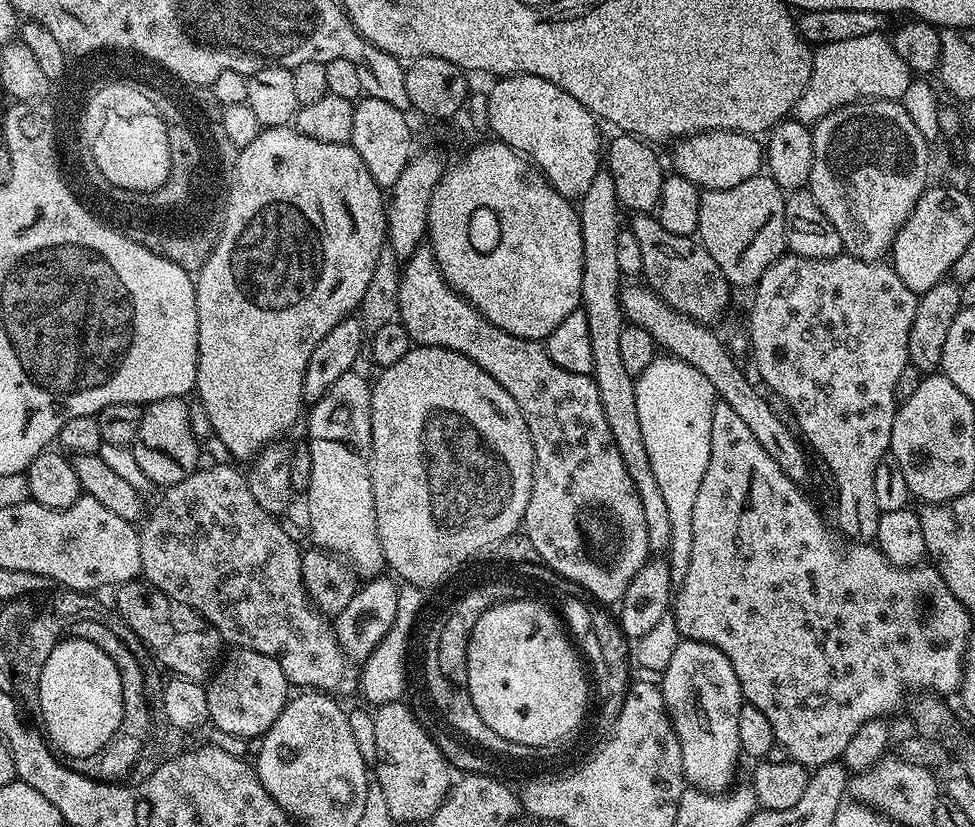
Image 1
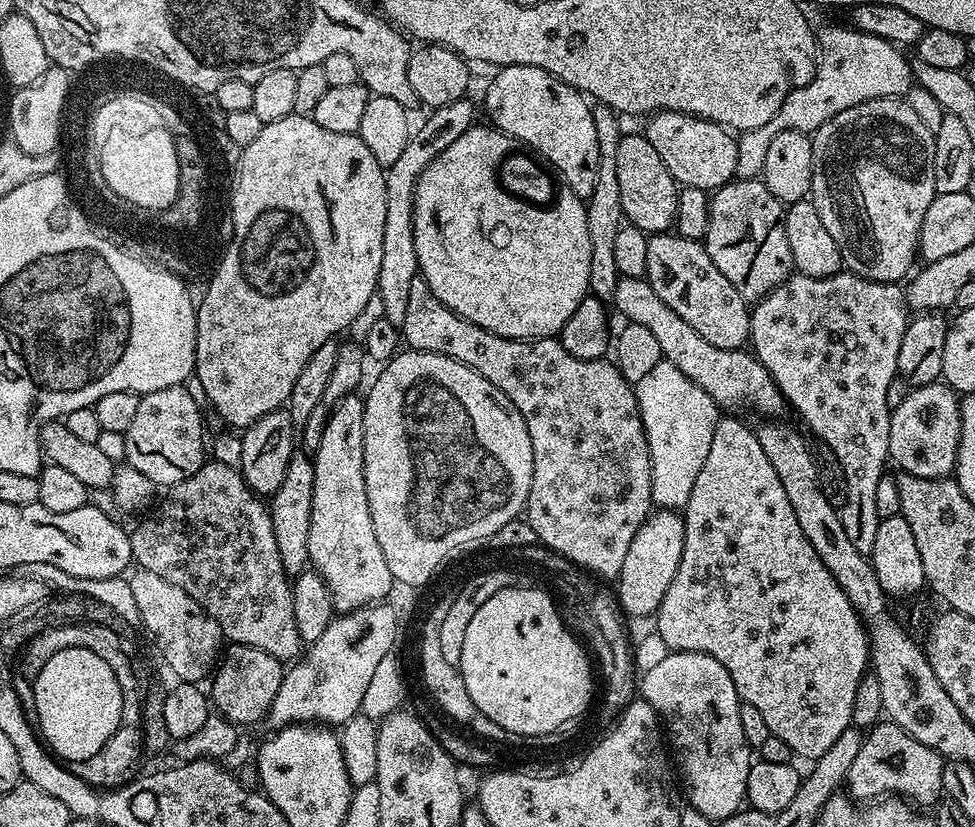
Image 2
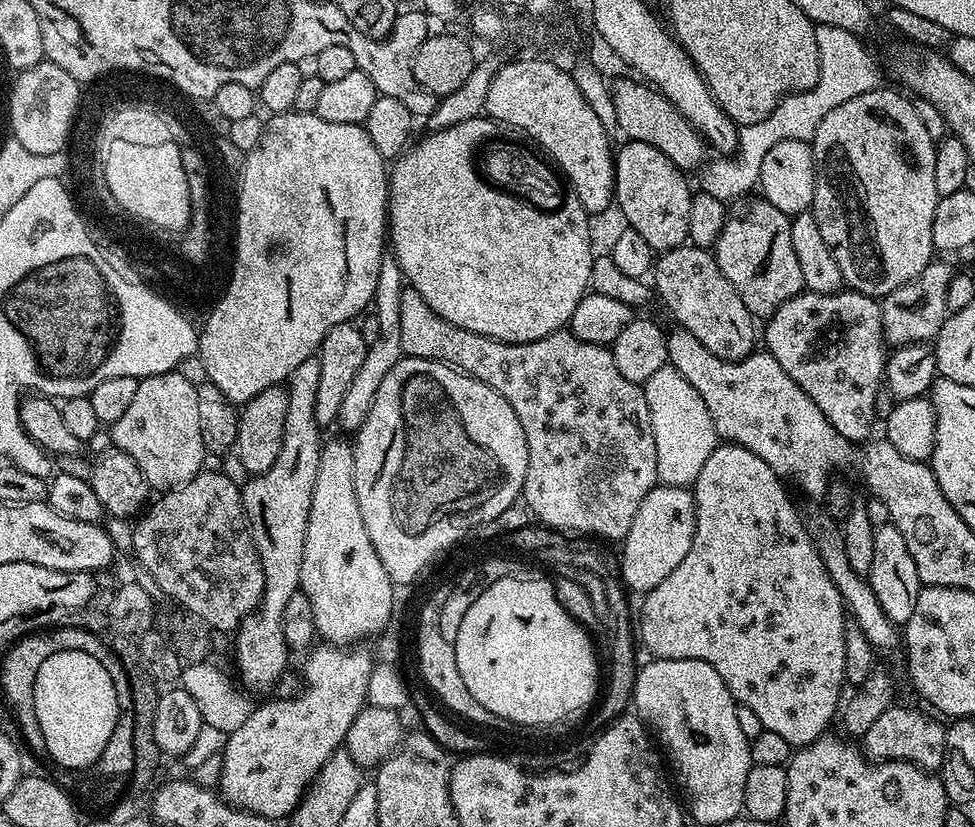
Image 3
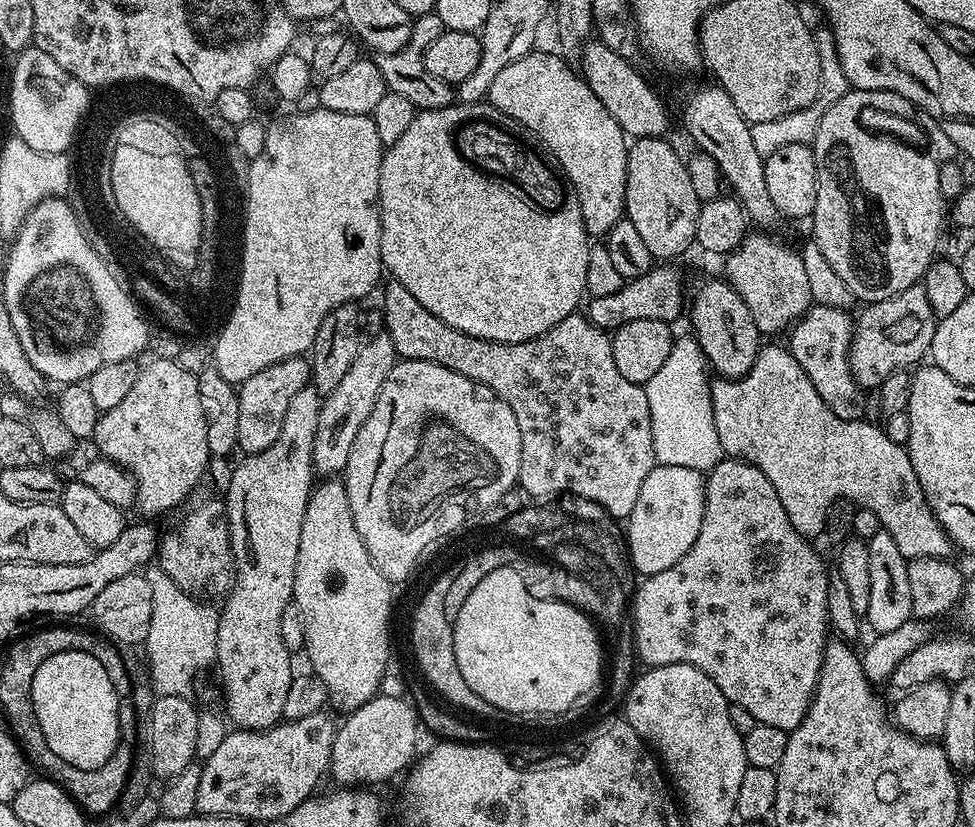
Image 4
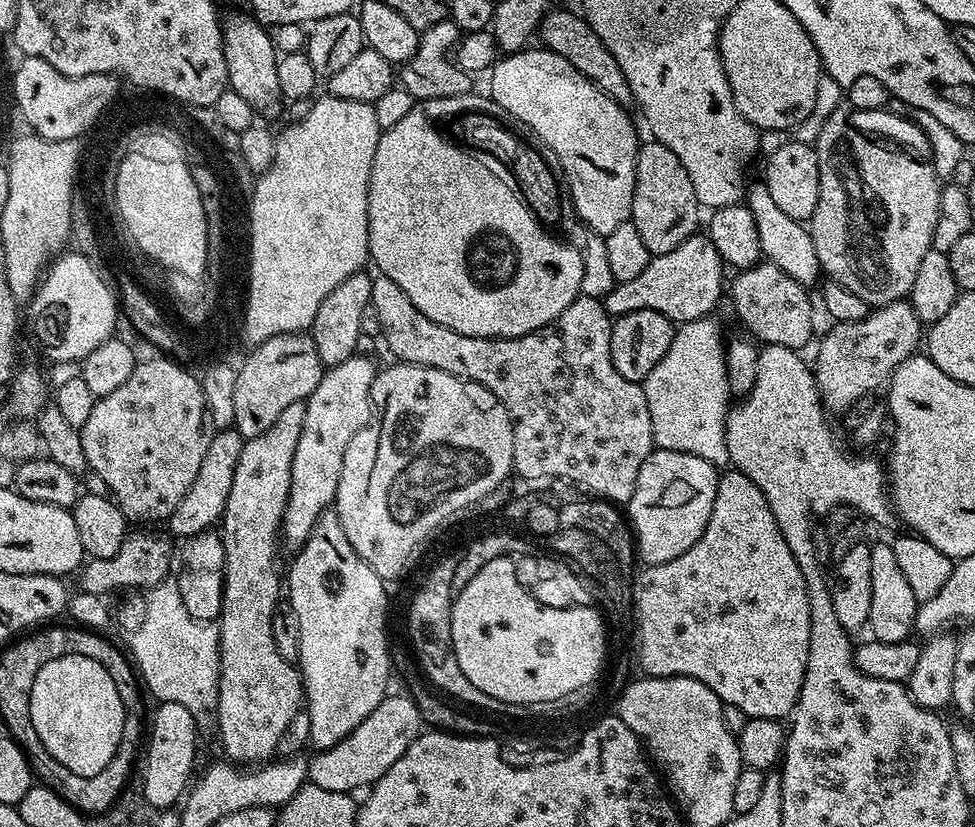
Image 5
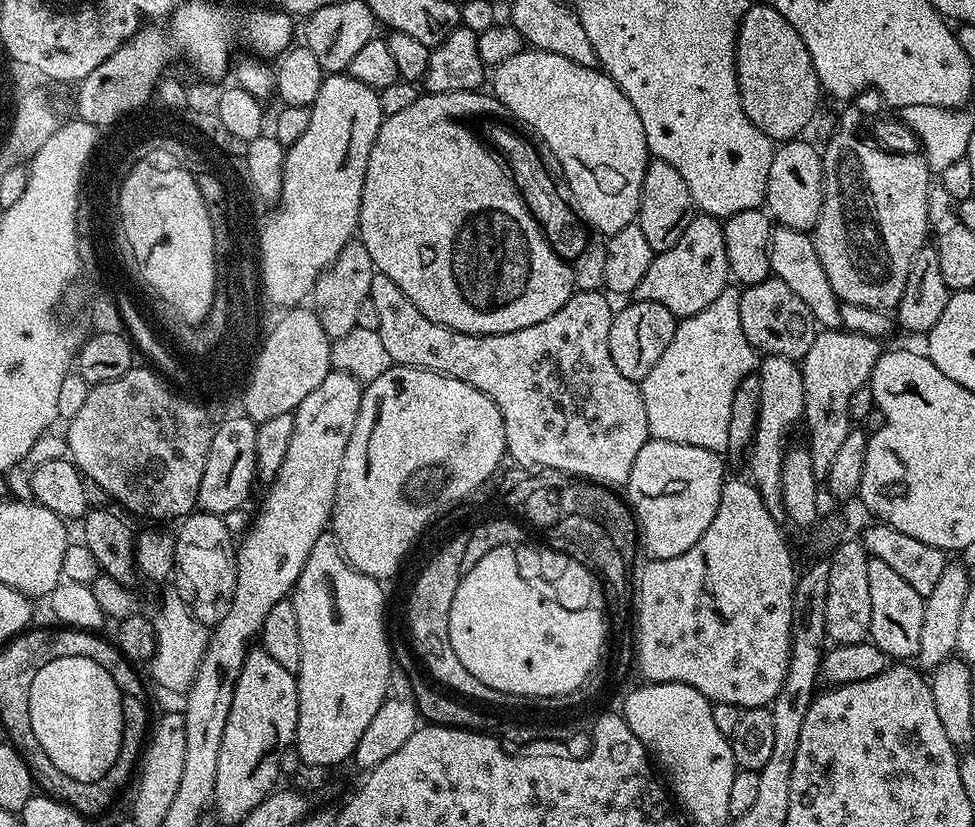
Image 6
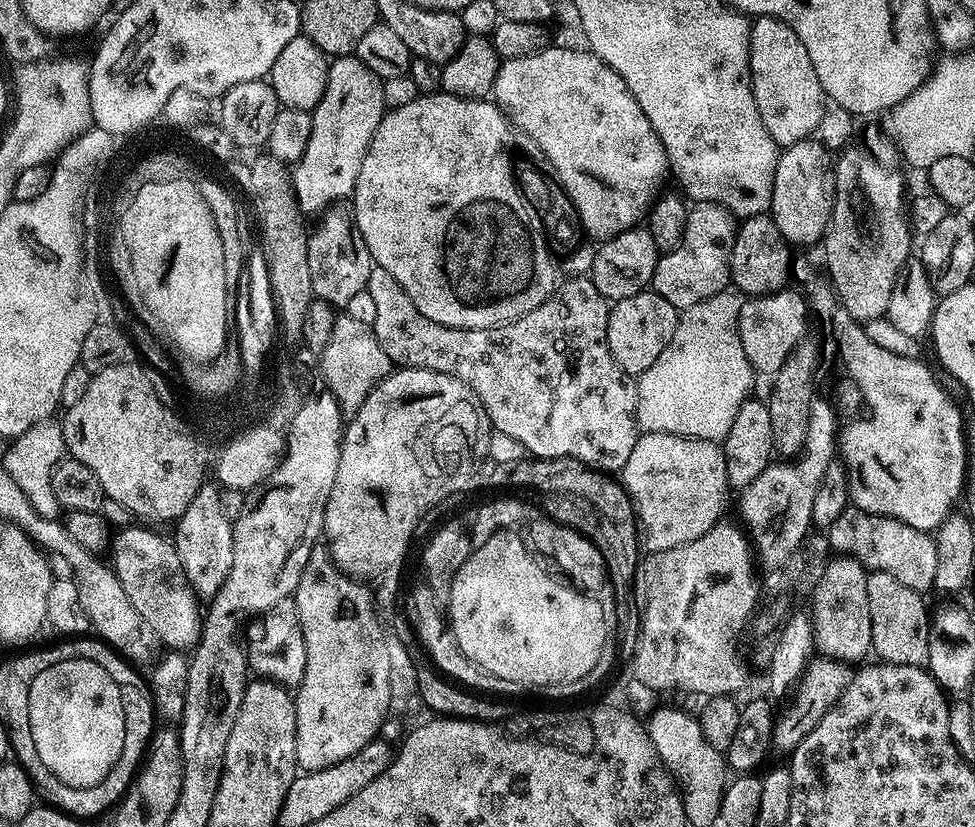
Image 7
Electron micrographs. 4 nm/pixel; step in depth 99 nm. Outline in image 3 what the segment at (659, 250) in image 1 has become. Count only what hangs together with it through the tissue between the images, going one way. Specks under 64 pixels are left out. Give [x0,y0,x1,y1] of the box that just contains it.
[654,246,757,360]

